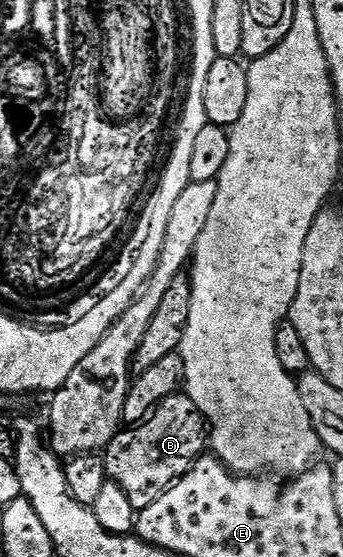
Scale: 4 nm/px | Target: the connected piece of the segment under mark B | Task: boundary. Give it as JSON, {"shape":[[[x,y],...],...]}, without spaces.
{"shape":[[[186,395],[166,399],[147,421],[125,428],[103,450],[104,466],[108,479],[122,491],[136,510],[150,507],[175,481],[180,481],[186,471],[206,449],[206,422],[198,407]]]}

